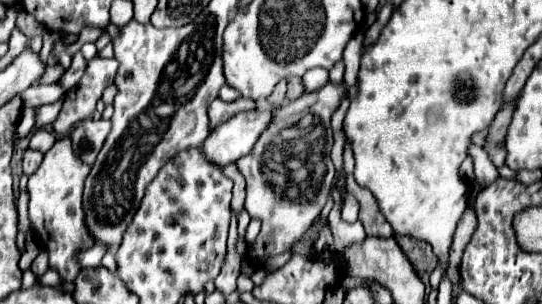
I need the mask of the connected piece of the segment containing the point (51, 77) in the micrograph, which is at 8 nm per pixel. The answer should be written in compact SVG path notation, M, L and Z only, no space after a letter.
M57 65L57 67L47 67L45 75L39 79L39 85L49 85L49 83L55 83L61 79L61 73L63 73L63 67Z

